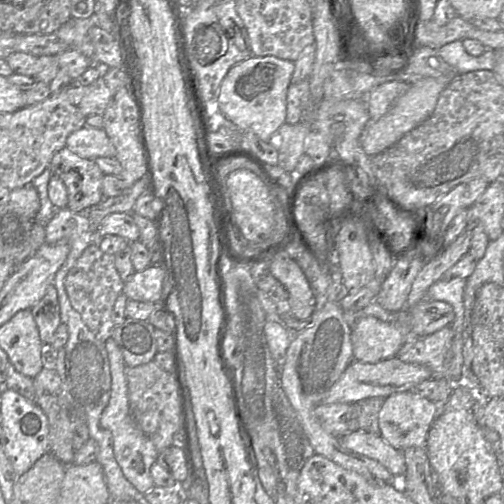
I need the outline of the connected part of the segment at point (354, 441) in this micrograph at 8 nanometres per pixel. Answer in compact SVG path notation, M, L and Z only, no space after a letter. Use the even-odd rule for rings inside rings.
M356 430L339 437L341 446L352 454L376 460L394 476L402 478L405 472L403 452L387 443L379 434Z

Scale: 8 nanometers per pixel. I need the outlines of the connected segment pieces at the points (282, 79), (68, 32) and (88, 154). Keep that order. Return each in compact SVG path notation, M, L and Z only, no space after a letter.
M250 56L231 67L227 72L219 87L216 109L212 109L212 112L219 113L239 130L253 132L263 141L275 142L278 129L285 123L286 97L293 70L294 61L291 60L279 59L274 56Z
M97 15L77 19L70 17L55 31L57 38L66 43L70 49L80 52L89 58L94 58L94 50L89 36L89 30L96 26Z
M85 126L72 132L65 147L85 159L115 158L116 155L116 149L103 128Z

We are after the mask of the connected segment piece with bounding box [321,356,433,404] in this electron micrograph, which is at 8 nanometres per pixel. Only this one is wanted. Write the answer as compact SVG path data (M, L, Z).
M396 356L374 363L354 359L329 389L321 404L354 403L371 397L386 399L394 393L410 391L414 386L432 378L432 376L428 367L401 361Z

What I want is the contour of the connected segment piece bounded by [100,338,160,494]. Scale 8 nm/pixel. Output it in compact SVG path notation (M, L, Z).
M112 338L105 342L105 347L110 363L111 394L109 403L102 412L100 425L112 433L114 456L124 476L139 492L146 494L155 486L150 470L160 452L140 430L131 415L125 375L126 364L119 347Z

